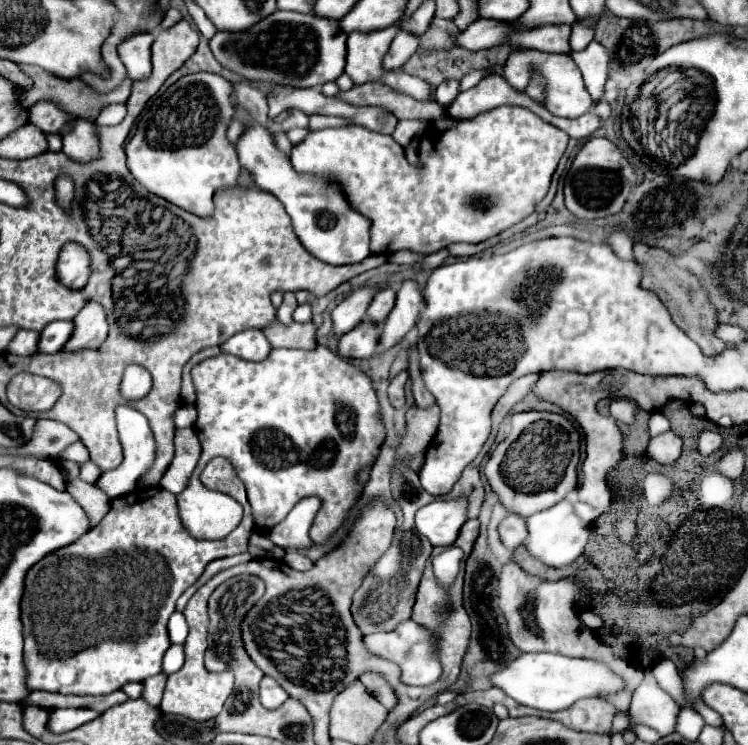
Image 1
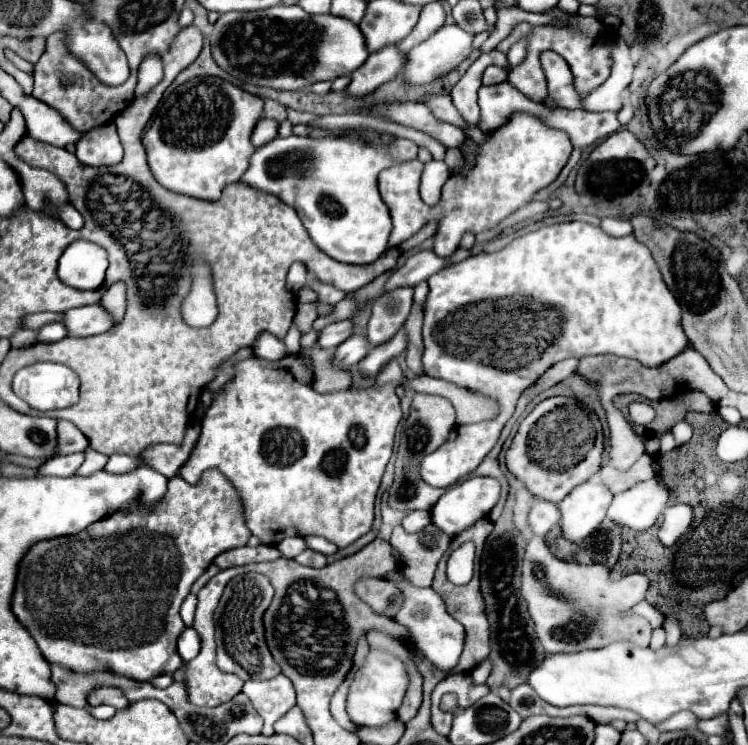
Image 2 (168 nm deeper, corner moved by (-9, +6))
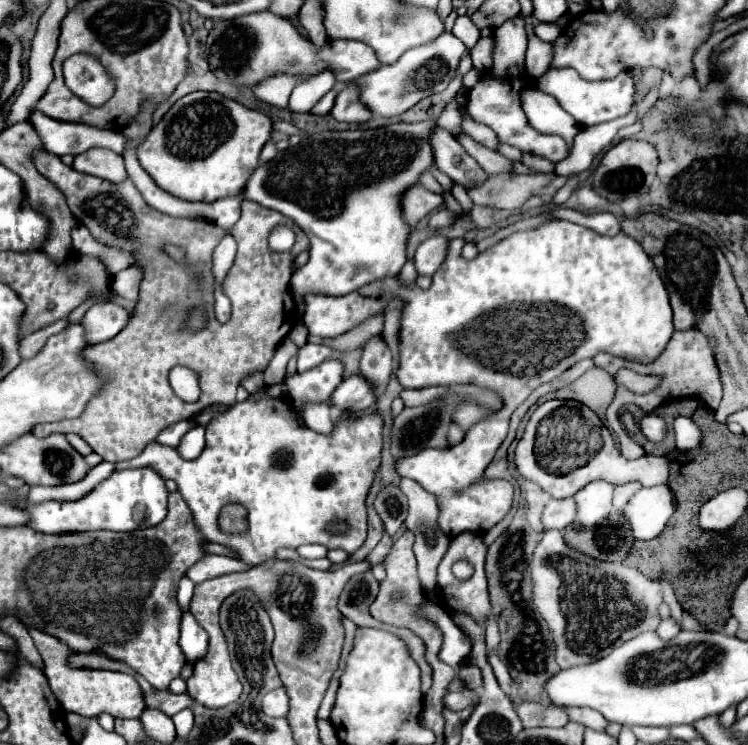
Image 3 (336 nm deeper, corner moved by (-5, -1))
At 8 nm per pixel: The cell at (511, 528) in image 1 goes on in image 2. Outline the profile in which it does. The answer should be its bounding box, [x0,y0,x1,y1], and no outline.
[529,501,561,535]

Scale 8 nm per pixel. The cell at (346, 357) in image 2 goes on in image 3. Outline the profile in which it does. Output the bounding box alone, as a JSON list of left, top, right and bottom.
[285,360,345,424]

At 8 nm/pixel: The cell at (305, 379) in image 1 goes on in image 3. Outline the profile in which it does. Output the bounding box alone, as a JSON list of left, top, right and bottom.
[115,386,383,564]

